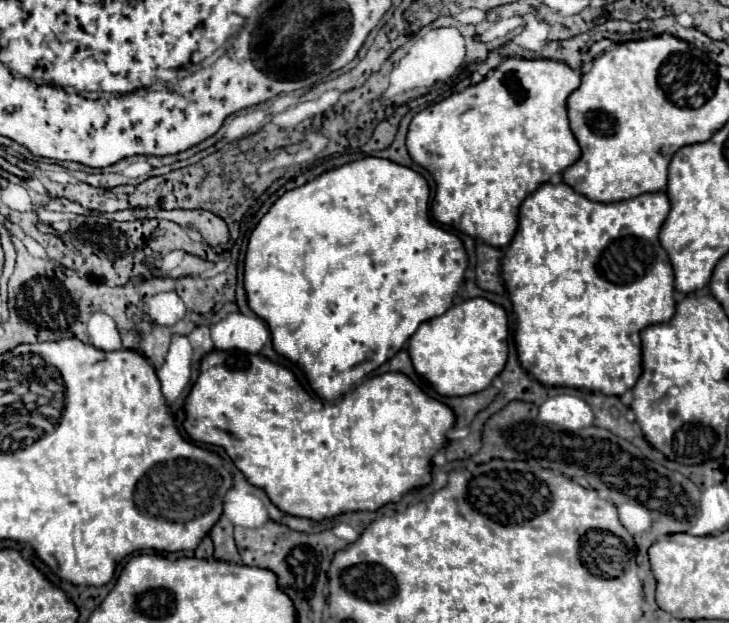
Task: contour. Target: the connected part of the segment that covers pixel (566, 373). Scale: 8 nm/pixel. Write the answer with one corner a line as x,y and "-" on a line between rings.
542,184
534,194
526,196
526,200
520,204
518,212
518,232
514,234
508,250
502,256
502,278
504,286
510,294
512,308
516,312
516,332
514,340
518,344
518,360
522,368
532,374
540,384
544,386
570,386
570,388
586,388
592,392
602,392
610,396
622,396
634,384
638,382
642,374
642,350
640,350
640,330
650,324
660,324
668,322
674,312
676,312
676,302
674,302
674,272
670,268
670,260
666,256
666,250
660,246
658,232
662,222
666,220
670,212
670,202
666,192
654,192
654,194
640,194
636,198
612,202
612,204
602,204
602,202
592,202
584,198
582,194
574,192
568,184

